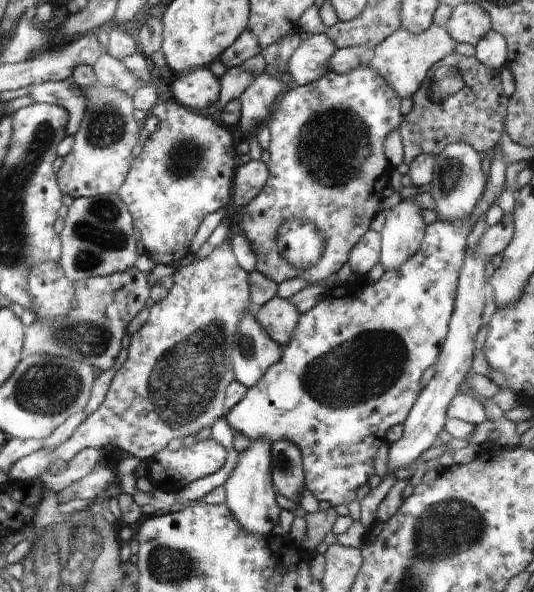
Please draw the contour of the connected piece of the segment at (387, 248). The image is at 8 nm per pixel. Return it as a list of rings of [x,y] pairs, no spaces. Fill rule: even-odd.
[[[412,197],[402,198],[397,205],[384,214],[385,223],[379,232],[381,255],[379,263],[386,269],[402,267],[420,247],[427,226]]]

